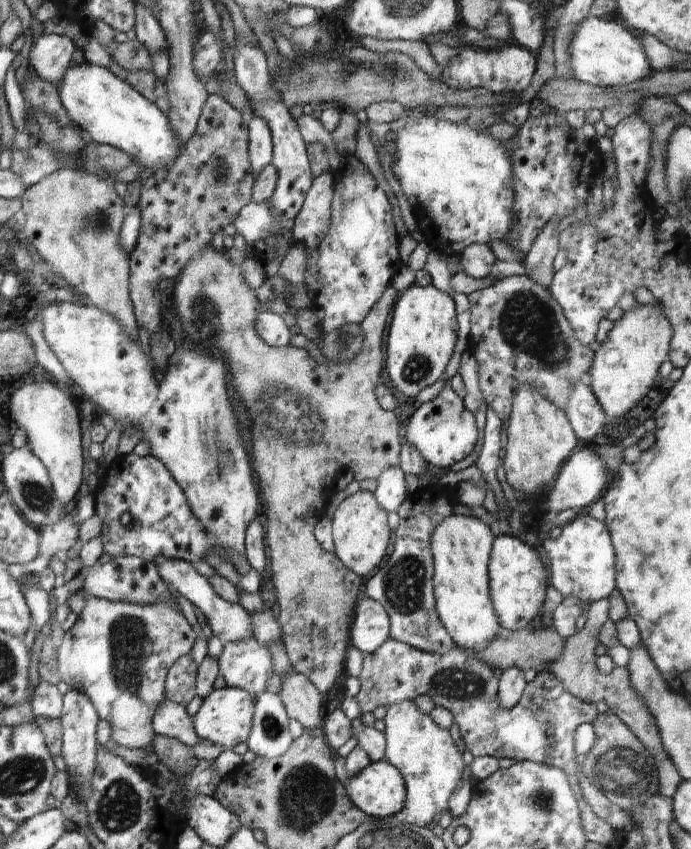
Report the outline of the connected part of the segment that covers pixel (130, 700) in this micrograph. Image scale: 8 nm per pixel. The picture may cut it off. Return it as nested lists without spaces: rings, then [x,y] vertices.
[[[86,597],[85,605],[79,614],[75,624],[64,633],[62,644],[59,646],[57,652],[57,674],[66,684],[71,684],[74,688],[84,693],[90,700],[96,704],[100,711],[101,718],[106,718],[111,723],[111,739],[117,742],[120,746],[134,748],[144,748],[151,746],[152,739],[156,734],[152,726],[152,719],[157,707],[165,698],[165,678],[167,677],[170,667],[185,654],[191,652],[194,641],[196,640],[196,633],[188,623],[184,613],[182,613],[180,605],[176,601],[163,601],[156,599],[151,603],[133,603],[128,601],[113,601],[105,599],[104,597]]]

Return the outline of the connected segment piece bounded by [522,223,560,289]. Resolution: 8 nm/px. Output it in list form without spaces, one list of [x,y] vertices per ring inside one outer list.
[[[546,223],[522,260],[527,275],[534,282],[547,289],[551,285],[555,273],[552,263],[560,249],[559,234],[556,229],[555,224]]]

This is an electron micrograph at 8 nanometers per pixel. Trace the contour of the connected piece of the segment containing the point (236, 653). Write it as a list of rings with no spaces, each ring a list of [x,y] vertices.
[[[255,638],[222,644],[217,663],[227,686],[244,689],[254,696],[264,693],[266,681],[274,673],[267,646]]]

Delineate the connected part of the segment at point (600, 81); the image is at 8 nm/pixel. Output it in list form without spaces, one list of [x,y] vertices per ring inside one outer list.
[[[597,17],[579,22],[569,44],[569,55],[573,77],[589,85],[604,88],[632,86],[637,80],[642,80],[653,72],[639,36],[617,20],[607,21]]]

